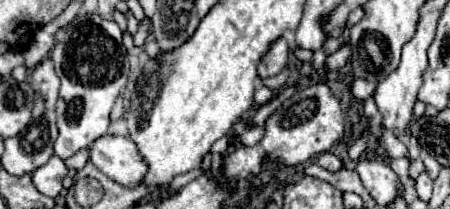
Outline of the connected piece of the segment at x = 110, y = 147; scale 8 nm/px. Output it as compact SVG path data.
M121 135L97 139L91 145L91 163L109 179L129 189L141 185L145 171L149 171L149 165L141 159L133 139Z

